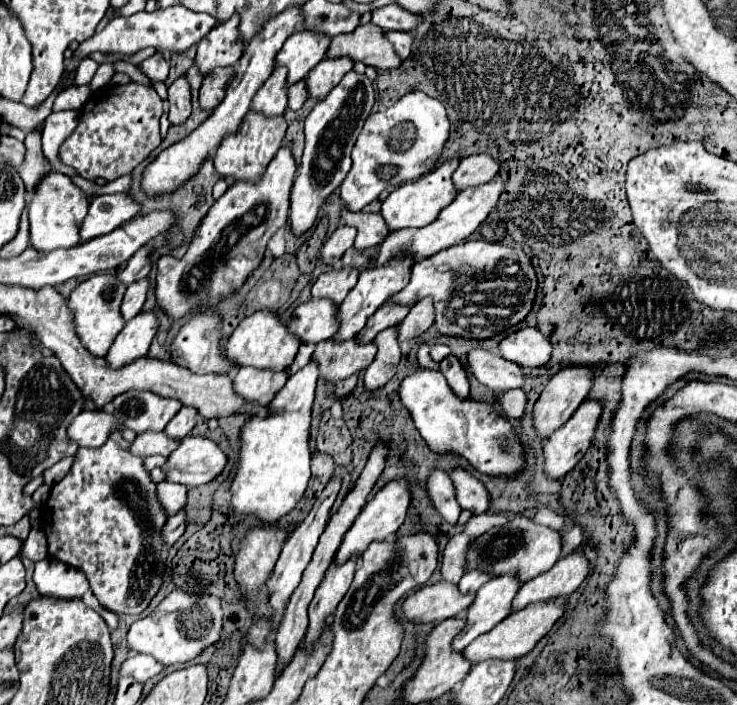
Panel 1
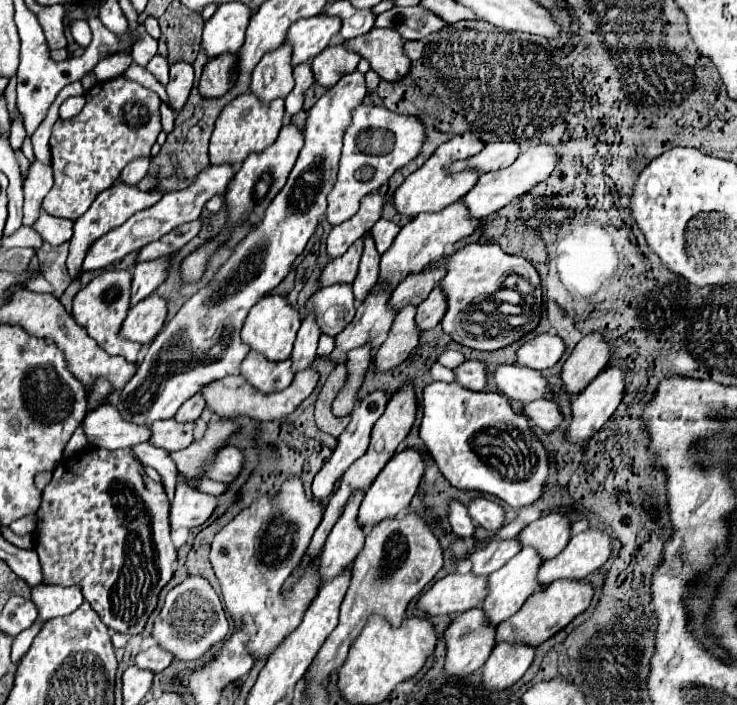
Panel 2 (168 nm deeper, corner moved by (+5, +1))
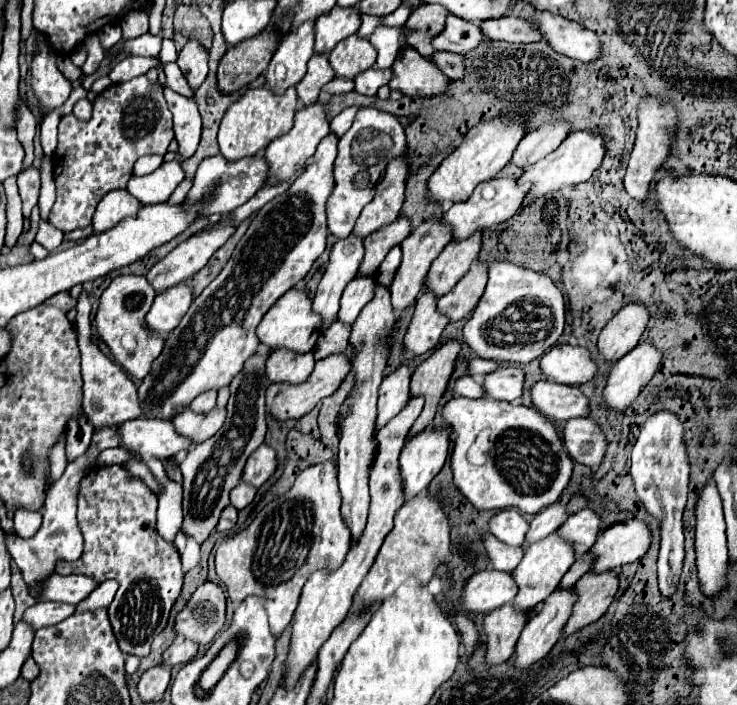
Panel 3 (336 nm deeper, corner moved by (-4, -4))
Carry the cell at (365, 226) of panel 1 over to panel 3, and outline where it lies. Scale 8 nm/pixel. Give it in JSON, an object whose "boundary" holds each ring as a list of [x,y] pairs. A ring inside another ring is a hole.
{"boundary":[[[376,285],[374,299],[360,311],[360,317],[352,325],[350,345],[354,347],[352,355],[352,371],[356,373],[356,385],[348,399],[342,405],[342,411],[352,409],[348,417],[344,417],[344,429],[340,435],[340,447],[338,447],[338,481],[340,481],[340,493],[342,493],[342,513],[344,521],[352,531],[352,541],[360,537],[360,531],[364,531],[366,517],[368,517],[368,505],[370,505],[370,493],[368,493],[368,475],[372,467],[372,457],[376,453],[376,399],[378,399],[378,387],[384,377],[386,359],[388,359],[388,345],[384,343],[384,335],[394,323],[394,311],[390,305],[390,291],[382,285]]]}

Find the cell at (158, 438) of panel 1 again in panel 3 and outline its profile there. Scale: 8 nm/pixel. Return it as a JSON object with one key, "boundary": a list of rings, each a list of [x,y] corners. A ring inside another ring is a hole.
{"boundary":[[[214,407],[208,413],[194,413],[194,411],[184,411],[178,417],[174,417],[174,425],[176,431],[184,437],[190,437],[194,441],[194,445],[210,439],[222,425],[226,419],[226,409]]]}

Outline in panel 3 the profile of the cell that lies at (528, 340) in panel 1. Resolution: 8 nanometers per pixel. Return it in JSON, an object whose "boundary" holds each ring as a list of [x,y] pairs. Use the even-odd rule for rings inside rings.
{"boundary":[[[556,345],[542,357],[542,371],[550,381],[564,385],[582,385],[594,379],[598,365],[592,361],[590,351],[584,347]]]}

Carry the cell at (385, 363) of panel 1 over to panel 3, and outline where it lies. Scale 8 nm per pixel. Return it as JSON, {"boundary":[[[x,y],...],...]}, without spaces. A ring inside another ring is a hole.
{"boundary":[[[424,289],[416,299],[416,311],[404,337],[406,349],[416,355],[434,349],[440,341],[444,327],[448,325],[448,317],[438,311],[436,303],[438,297],[430,289]]]}

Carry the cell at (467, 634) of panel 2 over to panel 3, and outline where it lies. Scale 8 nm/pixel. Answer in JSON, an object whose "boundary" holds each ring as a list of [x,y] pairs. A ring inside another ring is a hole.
{"boundary":[[[510,603],[494,609],[484,617],[484,631],[488,635],[488,651],[486,651],[488,663],[498,665],[514,655],[518,637],[526,621],[528,621],[526,613],[512,607]]]}

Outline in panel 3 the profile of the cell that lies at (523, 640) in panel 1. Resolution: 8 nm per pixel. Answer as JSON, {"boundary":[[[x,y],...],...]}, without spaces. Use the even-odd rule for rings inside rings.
{"boundary":[[[590,571],[576,583],[576,595],[580,601],[576,601],[576,609],[572,611],[572,617],[568,619],[568,625],[564,627],[564,633],[574,633],[576,629],[582,629],[588,623],[594,623],[600,619],[606,609],[610,607],[616,591],[620,587],[618,573],[610,571]]]}

